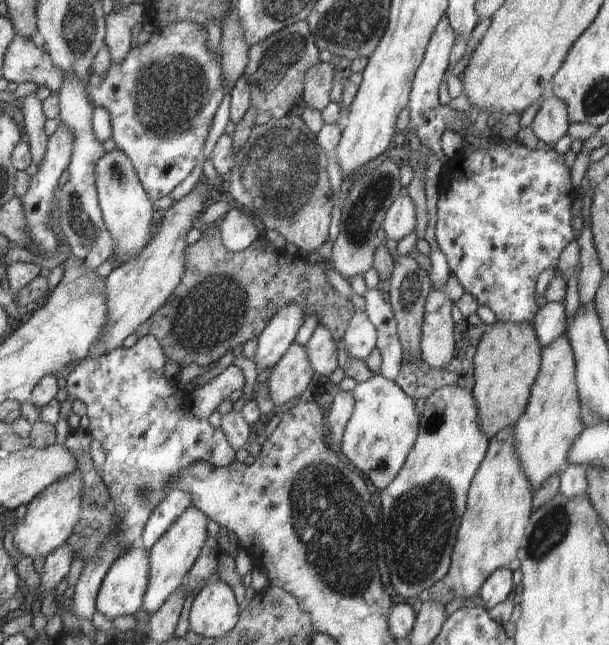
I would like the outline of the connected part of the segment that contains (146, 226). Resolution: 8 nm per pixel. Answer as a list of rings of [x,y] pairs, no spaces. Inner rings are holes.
[[[120,149],[104,152],[96,162],[96,192],[105,225],[114,240],[114,255],[120,265],[140,256],[156,232],[157,225],[152,221],[154,202],[142,188],[130,159]]]

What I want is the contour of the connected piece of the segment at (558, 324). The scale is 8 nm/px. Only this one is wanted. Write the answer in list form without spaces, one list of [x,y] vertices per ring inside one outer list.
[[[564,302],[546,303],[536,312],[532,324],[541,347],[547,346],[558,336],[565,334],[567,316]]]

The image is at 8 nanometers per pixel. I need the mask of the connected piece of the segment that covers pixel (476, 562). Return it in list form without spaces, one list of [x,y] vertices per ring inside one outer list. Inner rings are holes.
[[[514,427],[502,428],[496,436],[489,439],[486,456],[478,467],[470,485],[465,512],[458,527],[457,541],[451,556],[450,570],[446,576],[449,590],[456,598],[466,600],[478,594],[486,578],[499,568],[509,568],[512,559],[517,557],[520,540],[523,537],[528,520],[532,514],[533,491],[526,472],[518,460],[518,452],[514,450]]]

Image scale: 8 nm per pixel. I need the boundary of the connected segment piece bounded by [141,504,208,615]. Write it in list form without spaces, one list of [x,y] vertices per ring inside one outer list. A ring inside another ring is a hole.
[[[189,505],[176,520],[170,524],[170,528],[156,540],[154,546],[149,550],[150,554],[150,576],[148,576],[148,588],[144,593],[142,608],[146,614],[154,614],[160,610],[162,604],[168,600],[168,596],[183,586],[186,576],[190,572],[200,551],[206,544],[207,516],[195,506]]]

